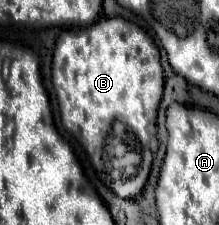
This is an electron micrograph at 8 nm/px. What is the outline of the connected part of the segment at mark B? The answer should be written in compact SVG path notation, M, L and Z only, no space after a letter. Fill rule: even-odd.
M120 16L100 18L88 28L66 30L54 48L52 84L58 96L62 124L84 146L98 178L118 198L134 200L148 180L154 154L160 146L156 138L156 116L164 90L164 74L160 50L154 40L140 26Z

